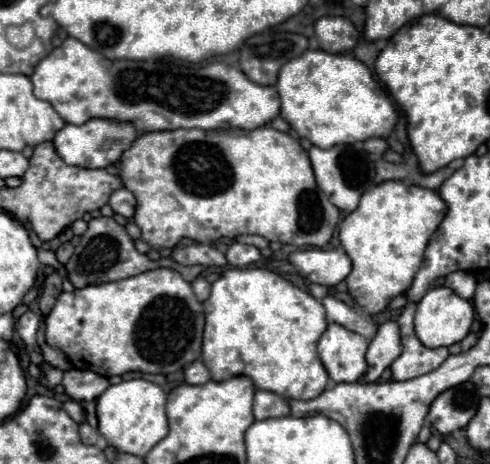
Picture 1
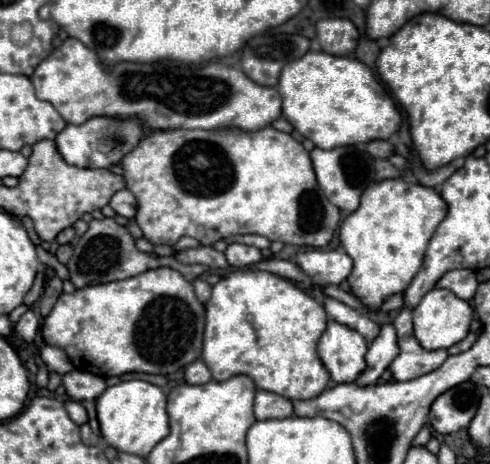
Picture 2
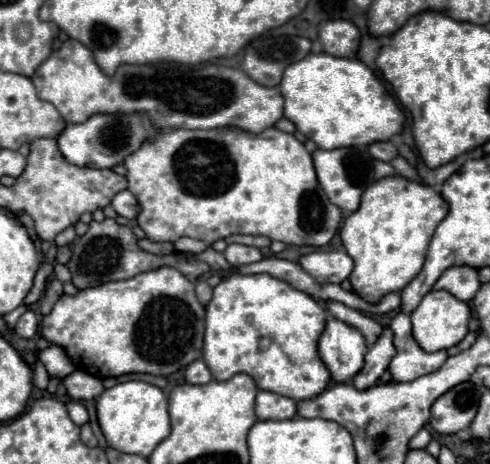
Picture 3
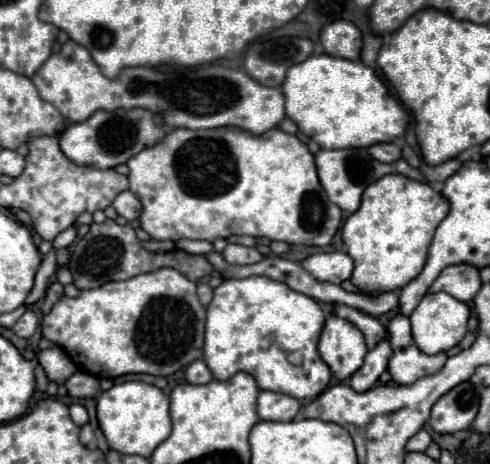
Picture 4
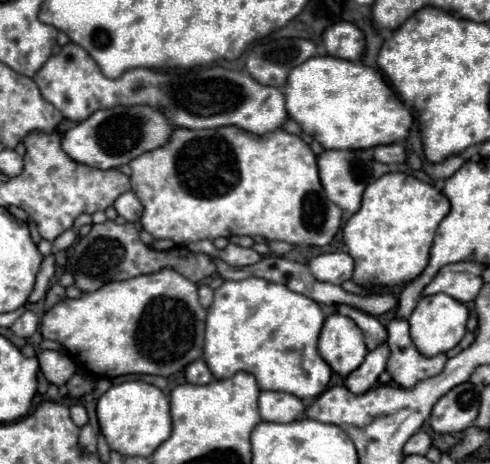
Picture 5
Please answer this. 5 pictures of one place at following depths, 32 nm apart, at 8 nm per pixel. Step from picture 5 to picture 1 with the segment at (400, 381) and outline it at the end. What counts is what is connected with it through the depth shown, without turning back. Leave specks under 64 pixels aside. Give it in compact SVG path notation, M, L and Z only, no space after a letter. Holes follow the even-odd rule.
M408 304L406 308L408 310L404 310L404 316L398 318L398 322L402 324L404 350L390 366L394 380L410 380L410 378L428 374L436 370L448 358L448 348L426 348L424 344L420 344L420 340L412 332L412 326L404 326L408 314L412 314L414 304Z

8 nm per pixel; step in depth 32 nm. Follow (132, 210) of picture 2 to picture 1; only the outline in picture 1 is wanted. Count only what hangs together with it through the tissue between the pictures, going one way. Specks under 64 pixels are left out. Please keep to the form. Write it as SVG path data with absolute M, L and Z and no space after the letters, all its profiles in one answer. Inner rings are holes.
M120 188L120 190L116 190L112 196L110 196L110 202L108 202L110 206L112 206L112 210L116 212L116 214L120 214L120 216L124 216L124 218L132 218L134 216L134 194L132 192L128 192L126 188Z

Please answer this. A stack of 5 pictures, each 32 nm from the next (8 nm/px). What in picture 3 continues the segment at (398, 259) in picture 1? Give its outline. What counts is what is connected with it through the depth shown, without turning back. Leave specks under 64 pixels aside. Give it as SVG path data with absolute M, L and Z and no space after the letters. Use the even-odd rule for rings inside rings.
M390 176L368 186L360 208L352 212L340 228L342 244L354 260L354 270L348 278L352 290L358 296L364 296L370 304L376 304L384 294L404 290L420 272L428 240L446 214L446 200L426 184L410 182L402 176Z

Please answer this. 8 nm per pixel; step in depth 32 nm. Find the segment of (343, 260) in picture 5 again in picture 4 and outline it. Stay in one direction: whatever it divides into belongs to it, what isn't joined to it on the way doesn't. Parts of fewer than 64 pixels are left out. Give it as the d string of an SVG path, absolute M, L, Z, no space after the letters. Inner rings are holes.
M320 252L312 254L302 260L304 268L320 280L320 282L332 282L332 284L342 284L344 280L350 278L354 266L352 258L346 252Z

